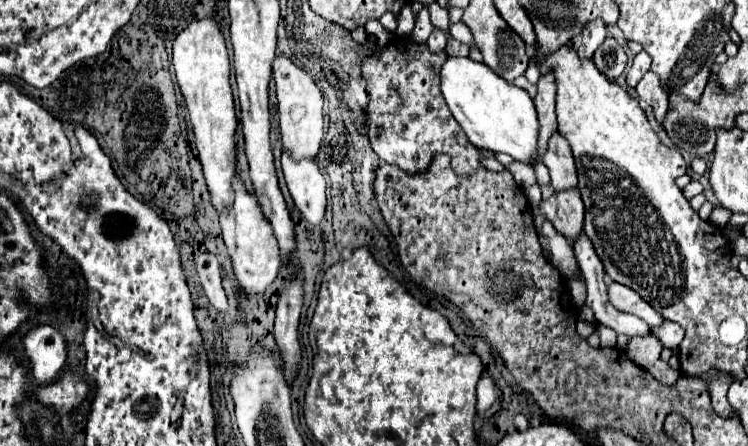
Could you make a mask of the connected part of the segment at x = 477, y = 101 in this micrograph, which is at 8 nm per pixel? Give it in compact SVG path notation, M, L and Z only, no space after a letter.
M448 57L440 79L446 103L474 147L506 153L514 161L526 165L538 161L538 117L534 103L524 89L506 83L484 63L476 63L470 57Z

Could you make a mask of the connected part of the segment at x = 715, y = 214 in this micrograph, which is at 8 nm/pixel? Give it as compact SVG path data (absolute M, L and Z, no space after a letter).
M716 206L709 217L709 221L718 228L725 228L731 216L732 213L729 210Z

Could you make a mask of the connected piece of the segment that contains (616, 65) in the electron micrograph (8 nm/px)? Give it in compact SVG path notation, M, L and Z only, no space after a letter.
M606 37L604 43L596 49L594 53L594 65L600 73L604 73L610 81L616 79L618 75L622 75L624 67L626 67L626 53L624 49L616 43L614 37Z

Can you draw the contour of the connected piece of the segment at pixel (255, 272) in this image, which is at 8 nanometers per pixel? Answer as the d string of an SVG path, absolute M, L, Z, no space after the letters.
M238 173L234 175L232 187L236 191L236 199L234 199L232 207L226 207L220 213L222 237L224 237L224 243L226 243L228 253L232 257L234 273L236 273L236 279L242 285L242 289L248 295L262 295L266 285L270 285L274 281L274 277L278 275L278 269L280 269L278 243L274 241L270 221L266 221L266 217L262 217L262 209L258 205L258 199L246 191L244 181L240 179Z

